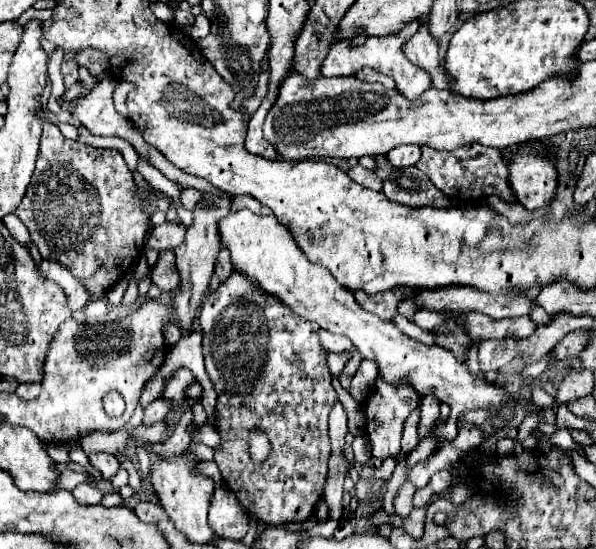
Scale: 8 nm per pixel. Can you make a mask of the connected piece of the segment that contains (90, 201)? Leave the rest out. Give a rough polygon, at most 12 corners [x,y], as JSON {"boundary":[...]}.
{"boundary":[[44,124],[16,214],[90,298],[152,226],[114,148]]}

